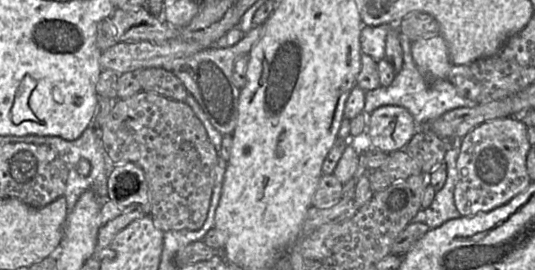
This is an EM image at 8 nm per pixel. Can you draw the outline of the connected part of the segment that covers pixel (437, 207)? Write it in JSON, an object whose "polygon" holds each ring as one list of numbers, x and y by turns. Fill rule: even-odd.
{"polygon":[[441,138,446,146,444,163,447,166,447,178,444,186,436,192,433,202,426,209,421,209,411,222,421,222,429,229,434,229,445,222,461,217,454,201,455,186,458,181,457,160,460,149,452,149,452,139]]}

